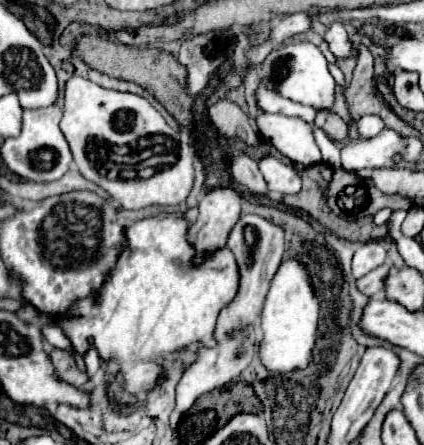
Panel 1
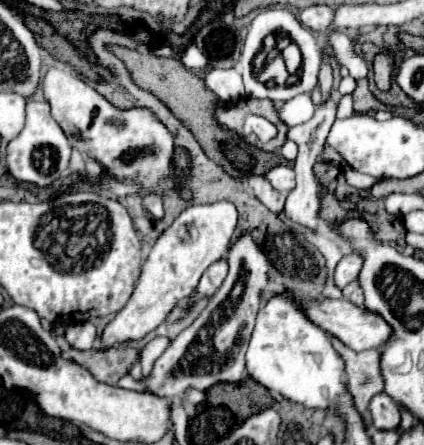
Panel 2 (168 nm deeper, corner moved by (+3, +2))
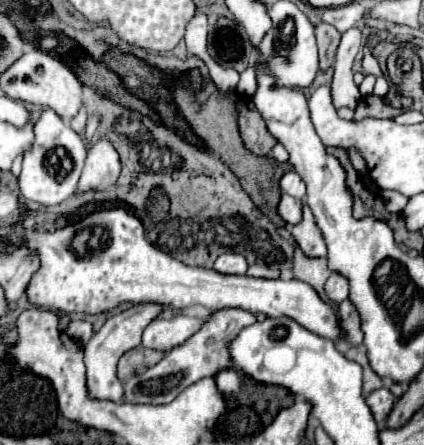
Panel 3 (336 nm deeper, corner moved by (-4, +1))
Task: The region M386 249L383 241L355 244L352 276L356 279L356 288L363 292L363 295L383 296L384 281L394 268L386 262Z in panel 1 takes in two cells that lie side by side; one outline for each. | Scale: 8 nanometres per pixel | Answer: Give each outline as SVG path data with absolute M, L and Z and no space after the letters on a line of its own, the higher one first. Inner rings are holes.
M370 241L355 244L352 259L352 276L362 278L371 270L386 263L387 246L383 241Z
M383 263L383 265L371 270L368 274L365 274L362 278L356 279L356 288L363 292L363 295L380 297L384 293L384 281L391 273L393 265Z

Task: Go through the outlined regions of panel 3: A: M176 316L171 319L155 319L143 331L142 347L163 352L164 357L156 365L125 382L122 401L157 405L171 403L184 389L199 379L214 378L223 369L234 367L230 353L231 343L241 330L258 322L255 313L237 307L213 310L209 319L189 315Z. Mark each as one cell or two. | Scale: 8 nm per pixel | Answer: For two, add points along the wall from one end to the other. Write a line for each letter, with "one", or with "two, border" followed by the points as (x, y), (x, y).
A: two, border (207, 319), (182, 343), (173, 346), (164, 354)

